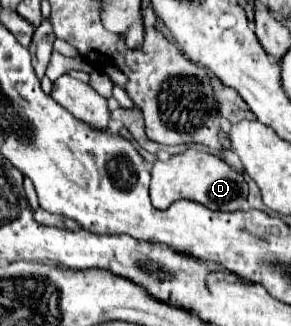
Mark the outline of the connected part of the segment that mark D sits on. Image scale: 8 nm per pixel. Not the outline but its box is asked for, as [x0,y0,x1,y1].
[150,148,248,212]

